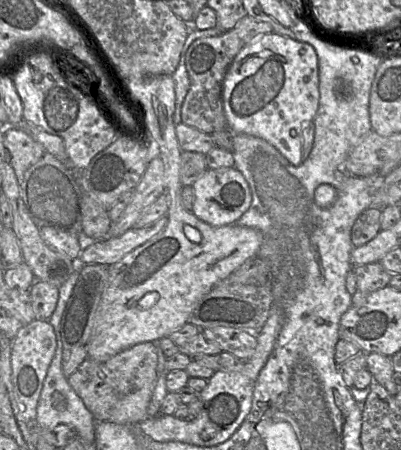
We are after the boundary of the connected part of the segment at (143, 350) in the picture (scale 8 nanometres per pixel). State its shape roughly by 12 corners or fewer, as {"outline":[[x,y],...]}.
{"outline":[[152,342],[105,362],[87,358],[67,381],[96,421],[141,389],[154,390]]}

